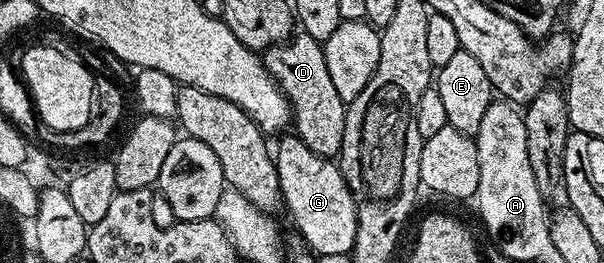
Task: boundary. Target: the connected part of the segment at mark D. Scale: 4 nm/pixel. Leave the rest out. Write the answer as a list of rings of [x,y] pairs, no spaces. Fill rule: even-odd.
[[[298,31],[288,39],[266,48],[263,52],[263,59],[266,70],[271,74],[273,81],[280,86],[286,102],[289,103],[291,124],[292,127],[297,127],[294,128],[295,135],[311,150],[315,150],[315,154],[330,158],[336,157],[343,146],[343,126],[345,125],[347,102],[343,98],[339,98],[335,85],[331,82],[331,73],[327,70],[327,58],[322,41],[311,38],[303,31]]]

